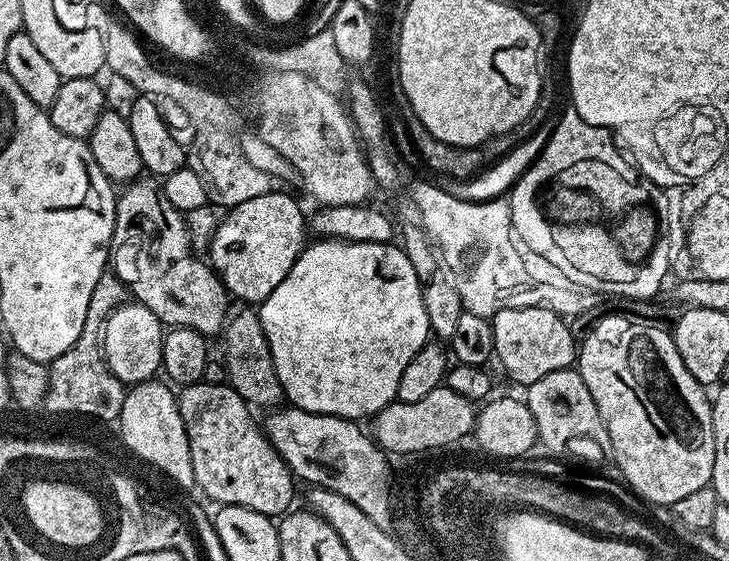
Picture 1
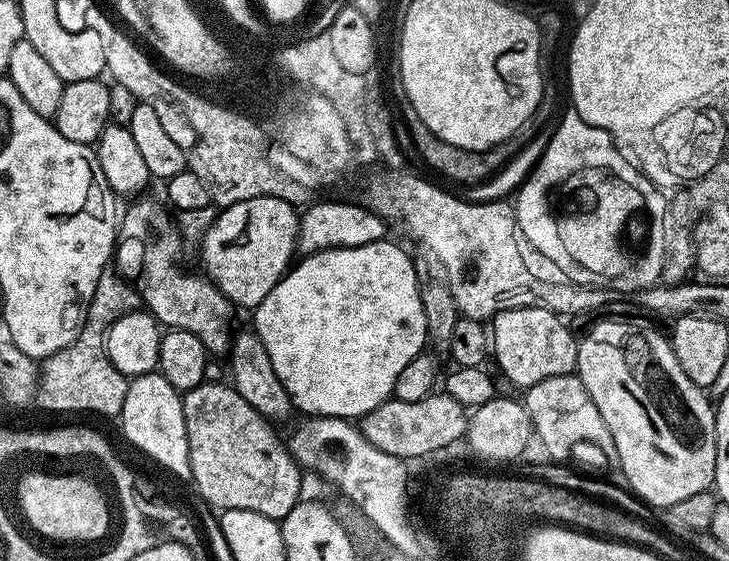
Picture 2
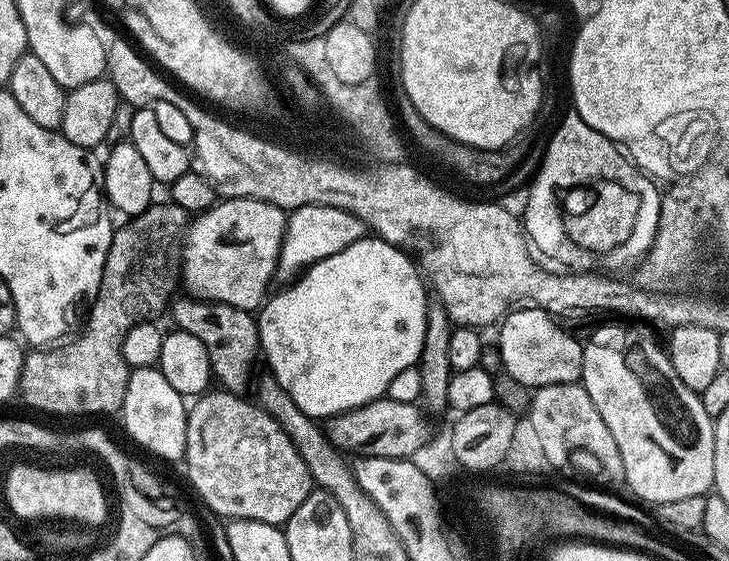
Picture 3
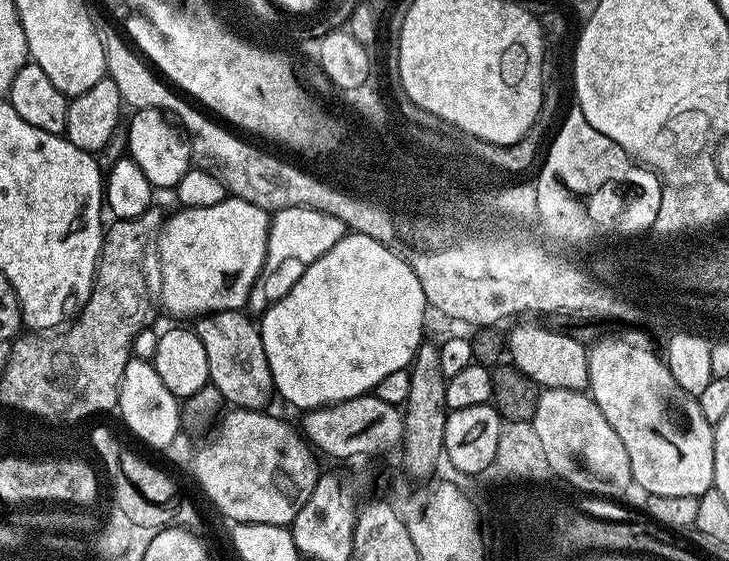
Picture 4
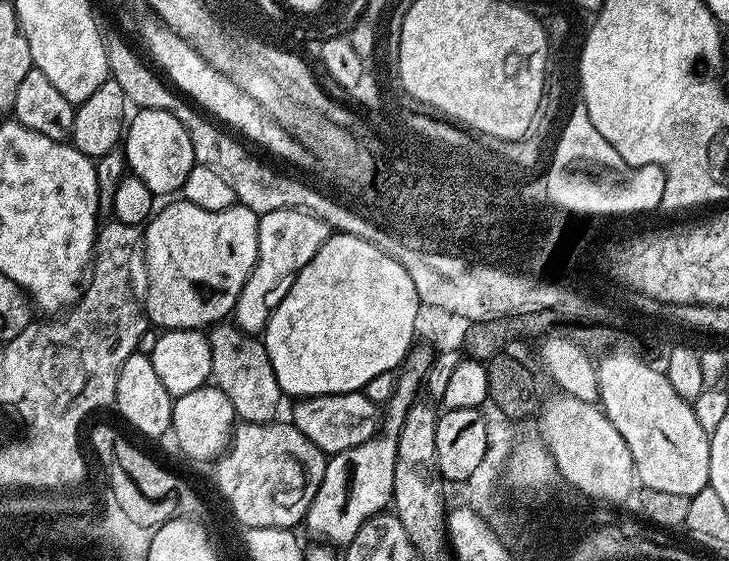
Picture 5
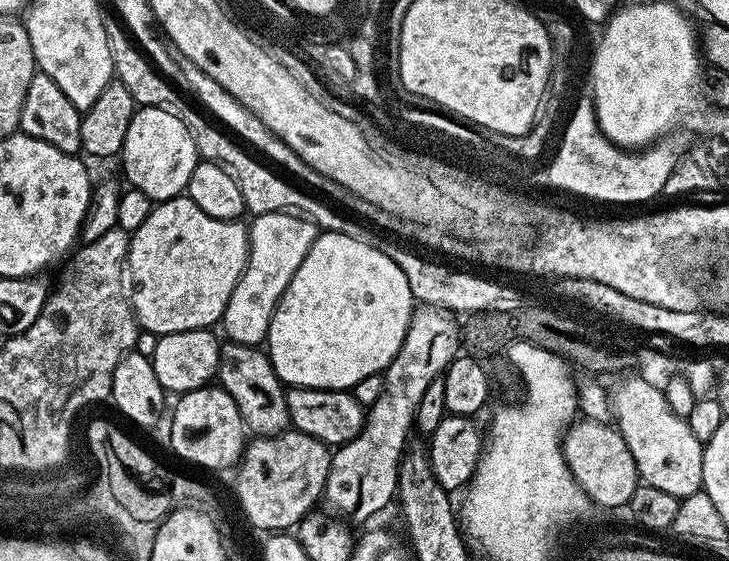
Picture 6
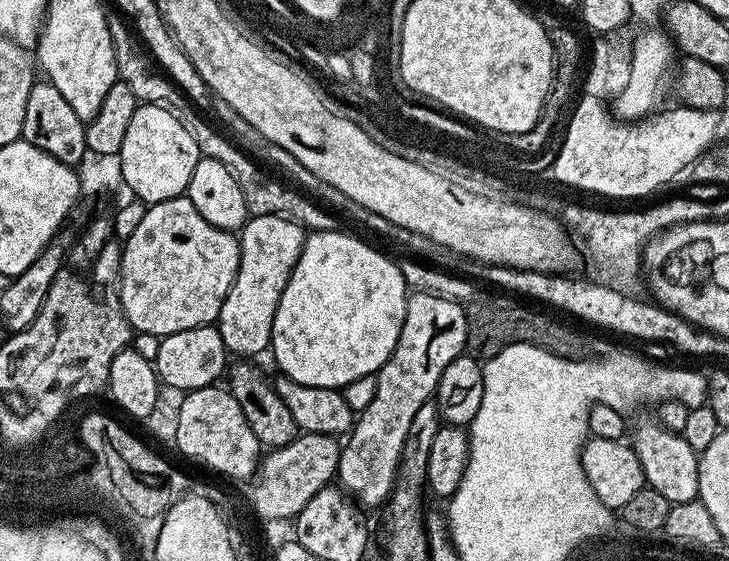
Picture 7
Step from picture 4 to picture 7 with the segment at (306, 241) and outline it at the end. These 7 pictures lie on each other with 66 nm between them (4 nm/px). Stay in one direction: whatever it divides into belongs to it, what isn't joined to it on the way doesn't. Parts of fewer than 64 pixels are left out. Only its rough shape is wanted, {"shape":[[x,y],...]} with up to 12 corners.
{"shape":[[253,216],[218,327],[229,353],[272,343],[282,290],[306,232]]}

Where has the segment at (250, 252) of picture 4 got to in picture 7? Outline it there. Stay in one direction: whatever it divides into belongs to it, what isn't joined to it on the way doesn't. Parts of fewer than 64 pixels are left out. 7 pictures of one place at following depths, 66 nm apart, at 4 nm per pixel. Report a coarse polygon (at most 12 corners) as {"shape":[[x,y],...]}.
{"shape":[[187,195],[122,244],[129,326],[215,325],[239,239]]}

